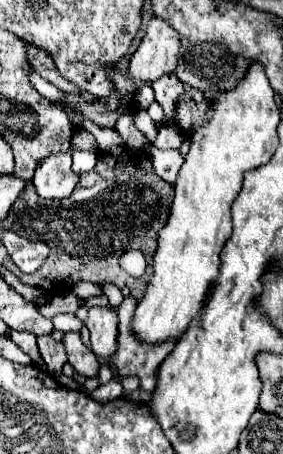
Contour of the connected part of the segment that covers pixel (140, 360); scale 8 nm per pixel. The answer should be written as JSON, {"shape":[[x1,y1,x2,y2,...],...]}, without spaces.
{"shape":[[132,296,124,298,124,302,118,306,118,348,116,354,112,354,112,358,108,360,112,362,112,368,118,372,120,378,138,376,140,390,152,392,156,386,156,368,172,352,174,342,164,342,158,346,140,344,130,330,134,308,136,300]]}

